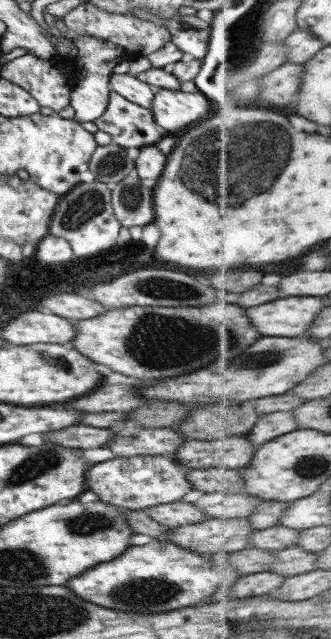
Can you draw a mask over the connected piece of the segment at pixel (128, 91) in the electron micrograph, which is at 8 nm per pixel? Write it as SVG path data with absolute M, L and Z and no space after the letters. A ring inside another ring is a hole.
M112 74L108 79L109 89L137 106L149 108L155 89L127 74Z

